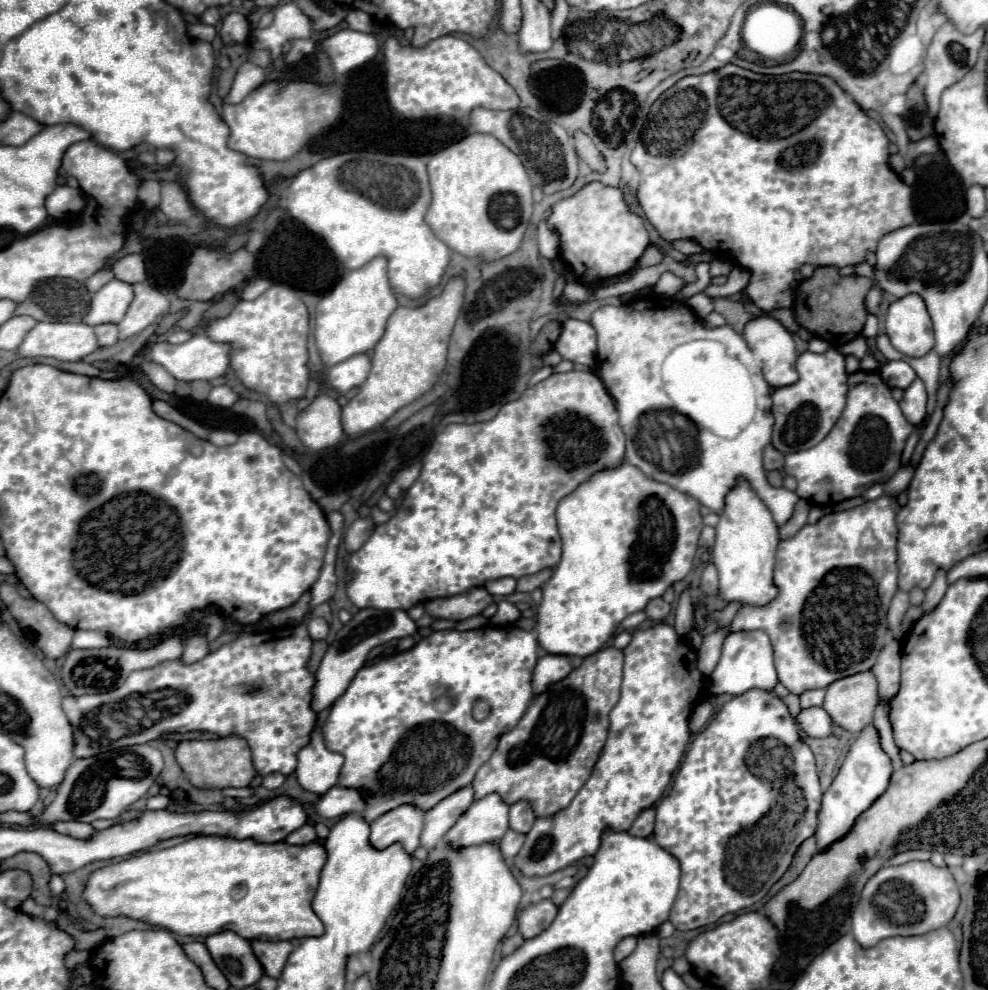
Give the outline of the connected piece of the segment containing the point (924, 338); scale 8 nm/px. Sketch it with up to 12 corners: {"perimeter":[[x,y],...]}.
{"perimeter":[[918,294],[890,304],[886,334],[904,356],[934,348],[932,320]]}

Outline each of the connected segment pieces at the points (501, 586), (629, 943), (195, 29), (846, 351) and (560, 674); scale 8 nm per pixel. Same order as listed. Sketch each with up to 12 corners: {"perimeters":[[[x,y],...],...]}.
{"perimeters":[[[514,578],[490,580],[484,588],[492,596],[508,596],[516,588]],[[622,938],[614,950],[614,960],[622,962],[634,952],[636,938]],[[188,23],[191,37],[212,42],[217,36],[213,26]],[[864,338],[838,348],[842,356],[862,356],[868,354],[868,344]],[[542,654],[536,662],[534,696],[572,672],[568,656]]]}

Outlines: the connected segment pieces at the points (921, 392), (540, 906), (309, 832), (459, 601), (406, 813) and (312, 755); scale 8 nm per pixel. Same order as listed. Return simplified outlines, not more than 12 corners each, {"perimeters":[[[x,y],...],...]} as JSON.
{"perimeters":[[[916,378],[904,390],[900,408],[910,424],[926,414],[926,388]],[[552,900],[528,906],[518,916],[524,940],[542,934],[556,918]],[[312,824],[288,834],[288,844],[308,844],[316,840]],[[484,588],[428,600],[432,616],[466,620],[480,614],[492,596]],[[402,804],[370,824],[378,850],[420,846],[426,810]],[[318,714],[310,742],[298,752],[298,784],[326,794],[338,782],[344,758],[326,748]]]}

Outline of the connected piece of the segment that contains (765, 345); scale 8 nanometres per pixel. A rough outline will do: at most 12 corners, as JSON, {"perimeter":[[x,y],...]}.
{"perimeter":[[772,316],[746,322],[742,338],[762,358],[772,388],[798,380],[794,336]]}

